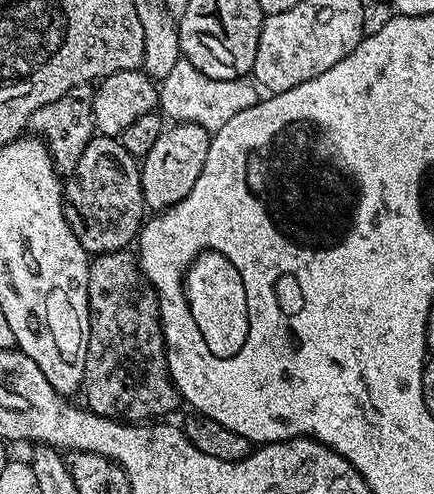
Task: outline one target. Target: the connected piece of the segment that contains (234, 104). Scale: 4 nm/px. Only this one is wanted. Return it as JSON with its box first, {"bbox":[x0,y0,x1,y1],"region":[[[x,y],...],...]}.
{"bbox":[158,57,259,131],"region":[[[180,57],[169,75],[160,80],[158,86],[158,108],[172,122],[190,122],[204,125],[210,131],[218,131],[235,117],[236,113],[259,101],[259,89],[249,77],[239,79],[217,79],[203,73]]]}

